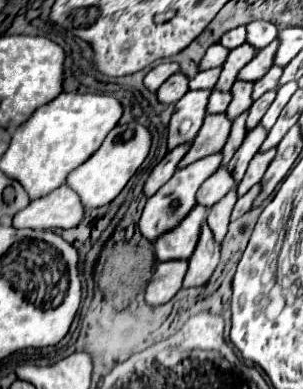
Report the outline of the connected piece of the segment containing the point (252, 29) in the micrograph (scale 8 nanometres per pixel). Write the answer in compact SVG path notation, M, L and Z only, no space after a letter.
M258 20L246 26L246 42L254 44L256 50L262 50L264 46L268 46L276 38L276 34L278 34L278 28L272 22Z

